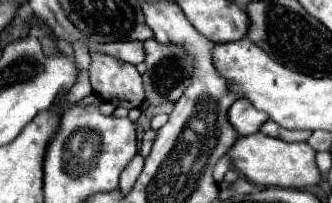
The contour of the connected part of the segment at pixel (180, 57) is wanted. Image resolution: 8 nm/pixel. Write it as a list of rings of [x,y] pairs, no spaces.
[[[157,39],[145,41],[147,51],[147,73],[143,75],[143,85],[147,101],[157,107],[169,101],[177,101],[185,89],[191,85],[193,59],[187,55],[183,45],[159,43]]]

